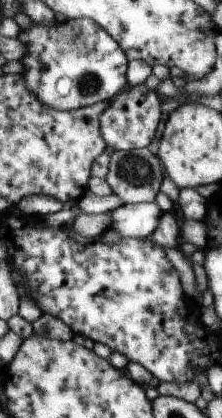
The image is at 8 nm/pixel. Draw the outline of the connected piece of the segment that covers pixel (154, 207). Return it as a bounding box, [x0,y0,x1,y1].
[107,201,164,238]

